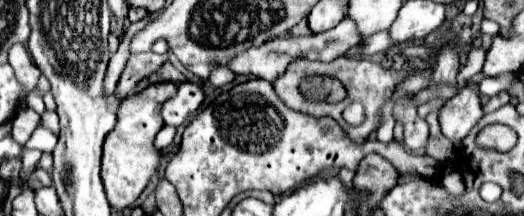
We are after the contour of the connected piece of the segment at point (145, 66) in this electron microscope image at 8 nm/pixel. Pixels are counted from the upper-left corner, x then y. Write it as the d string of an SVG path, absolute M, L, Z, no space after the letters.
M148 51L148 53L132 53L126 67L124 67L124 71L122 71L122 75L120 75L120 81L116 85L116 97L120 93L130 95L134 91L136 83L140 79L144 79L146 75L154 73L164 61L168 61L168 55L156 55L152 51Z

